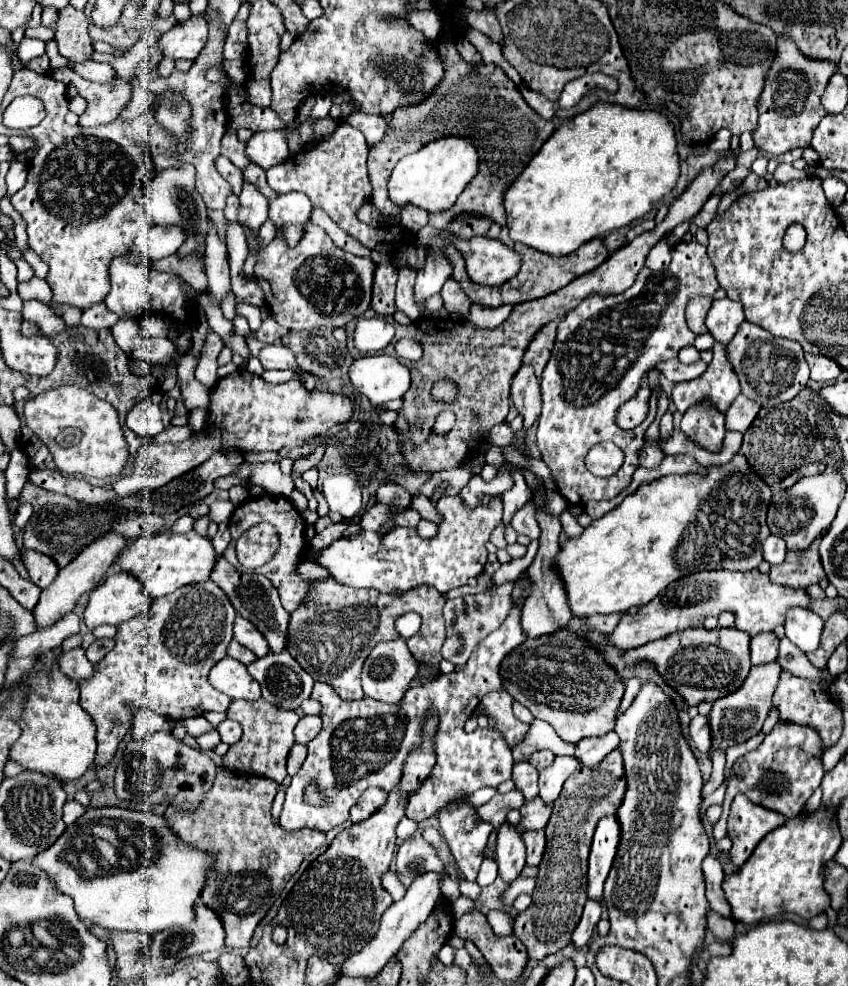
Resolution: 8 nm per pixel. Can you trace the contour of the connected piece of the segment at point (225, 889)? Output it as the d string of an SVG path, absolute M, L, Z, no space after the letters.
M217 771L213 787L197 811L183 813L175 807L167 807L165 811L165 821L173 835L179 835L185 845L213 855L213 871L205 879L201 901L225 921L225 947L249 947L255 927L299 869L301 861L325 843L325 833L317 829L285 831L273 823L271 805L275 793L277 783L273 779Z

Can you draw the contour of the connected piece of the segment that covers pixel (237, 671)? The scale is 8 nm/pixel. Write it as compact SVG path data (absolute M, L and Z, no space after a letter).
M223 657L213 665L209 673L209 683L231 699L259 699L261 689L259 683L247 673L245 665L237 659Z

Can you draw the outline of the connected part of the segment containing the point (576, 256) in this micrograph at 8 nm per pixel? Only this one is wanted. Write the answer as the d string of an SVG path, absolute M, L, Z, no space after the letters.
M597 237L589 243L585 243L583 247L579 247L575 253L567 255L567 257L549 257L549 255L543 255L539 251L533 251L529 247L523 247L523 245L515 245L513 249L517 253L521 253L521 269L519 273L503 283L503 287L481 287L481 285L475 285L467 279L467 273L465 273L465 267L463 267L463 259L457 251L455 245L449 244L445 249L445 253L449 257L451 264L457 264L457 283L461 285L461 289L465 291L465 295L469 297L471 303L479 303L483 307L499 307L499 305L517 305L517 303L523 303L523 301L533 301L533 299L541 299L545 295L551 295L553 291L559 291L561 287L569 285L573 279L597 269L607 257L609 257L609 251L603 243L605 239L603 237Z

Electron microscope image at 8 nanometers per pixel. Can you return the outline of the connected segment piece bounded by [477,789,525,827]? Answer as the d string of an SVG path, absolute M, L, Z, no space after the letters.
M511 789L509 793L505 795L495 795L491 801L487 801L485 805L481 805L477 809L477 815L483 819L483 821L489 821L493 827L499 827L501 823L505 823L507 819L507 813L511 809L519 809L521 805L525 803L523 799L523 793L517 791L517 789Z

